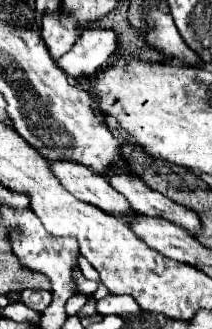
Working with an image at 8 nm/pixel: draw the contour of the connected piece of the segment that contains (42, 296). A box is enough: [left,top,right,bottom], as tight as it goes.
[17,289,51,311]

